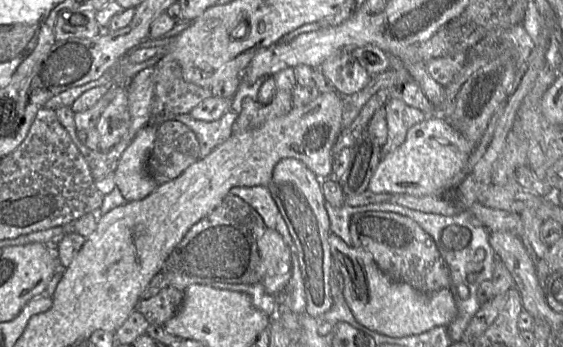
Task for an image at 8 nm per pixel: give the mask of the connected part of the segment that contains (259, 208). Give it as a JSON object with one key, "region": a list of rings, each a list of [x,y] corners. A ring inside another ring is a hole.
{"region":[[[267,186],[234,187],[229,194],[238,196],[262,217],[266,228],[276,230],[288,248],[296,248],[287,225]]]}

